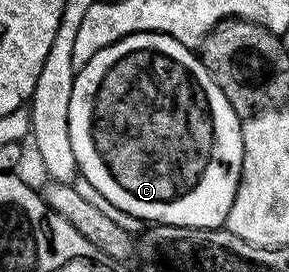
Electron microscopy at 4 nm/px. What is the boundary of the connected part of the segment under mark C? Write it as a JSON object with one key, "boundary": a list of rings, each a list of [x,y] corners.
{"boundary":[[[138,31],[134,35],[125,35],[120,41],[108,45],[108,49],[100,49],[100,53],[96,53],[88,65],[77,68],[72,85],[72,101],[68,101],[68,133],[72,137],[72,153],[76,153],[81,178],[88,180],[95,189],[100,189],[100,193],[104,193],[104,197],[112,201],[116,209],[150,225],[218,229],[225,224],[242,172],[242,125],[243,120],[234,112],[232,105],[228,105],[228,97],[224,97],[220,85],[212,81],[201,58],[180,41],[159,35],[156,31]]]}

